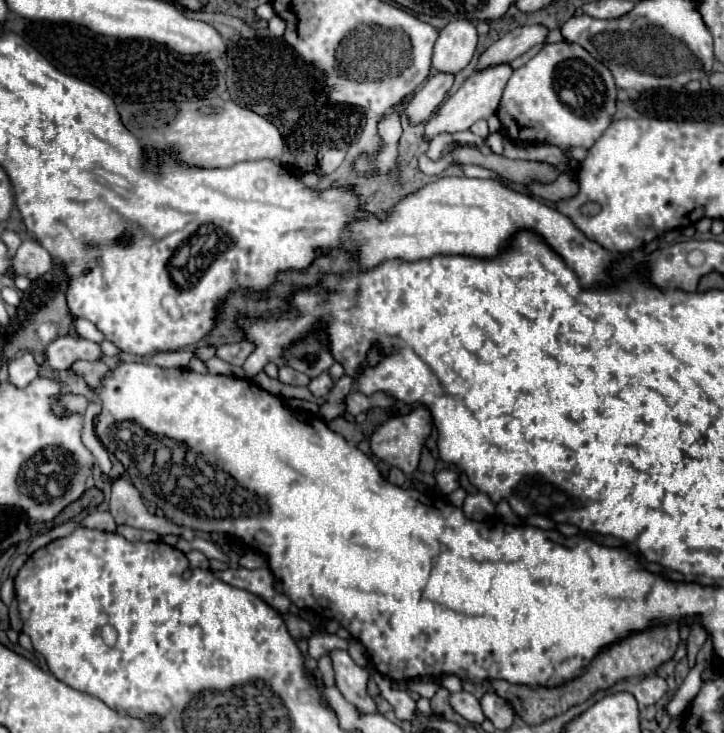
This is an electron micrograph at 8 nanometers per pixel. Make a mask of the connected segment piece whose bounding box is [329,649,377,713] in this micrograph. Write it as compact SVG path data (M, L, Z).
M331 651L329 653L333 659L333 669L335 669L335 679L337 687L343 693L343 697L359 711L359 713L377 713L377 703L375 699L367 693L369 673L359 667L347 651Z

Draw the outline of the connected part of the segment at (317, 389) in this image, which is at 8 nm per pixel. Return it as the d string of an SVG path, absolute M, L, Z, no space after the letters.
M321 373L319 377L311 379L311 383L309 383L309 391L311 391L315 397L325 397L331 389L333 389L333 381L331 381L329 373Z

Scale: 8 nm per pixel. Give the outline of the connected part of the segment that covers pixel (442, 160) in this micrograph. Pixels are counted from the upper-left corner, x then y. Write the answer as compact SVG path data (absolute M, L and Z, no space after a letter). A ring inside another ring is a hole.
M421 155L419 157L419 167L427 175L439 175L439 173L443 173L449 163L451 163L451 155L443 155L437 161L431 161L427 155Z

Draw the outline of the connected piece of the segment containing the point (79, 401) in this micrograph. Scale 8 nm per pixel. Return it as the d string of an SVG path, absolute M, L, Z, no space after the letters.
M59 395L59 401L55 403L53 413L57 417L61 415L71 415L71 413L79 413L83 415L87 409L87 399L83 395Z

